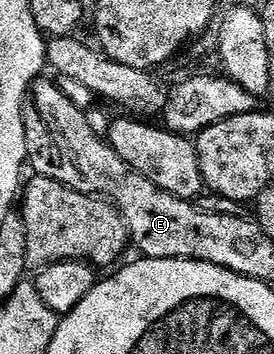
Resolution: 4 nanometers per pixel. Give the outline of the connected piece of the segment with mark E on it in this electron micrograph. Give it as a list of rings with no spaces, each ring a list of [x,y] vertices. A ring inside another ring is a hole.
[[[47,76],[32,81],[30,101],[24,108],[27,161],[35,173],[60,181],[74,192],[103,196],[118,211],[123,229],[128,229],[132,242],[148,260],[195,260],[222,266],[224,244],[230,244],[230,234],[236,240],[250,238],[252,220],[244,216],[212,214],[207,218],[191,201],[175,198],[160,190],[150,180],[129,170],[127,164],[112,151],[103,137],[88,126],[87,113],[75,106]]]

